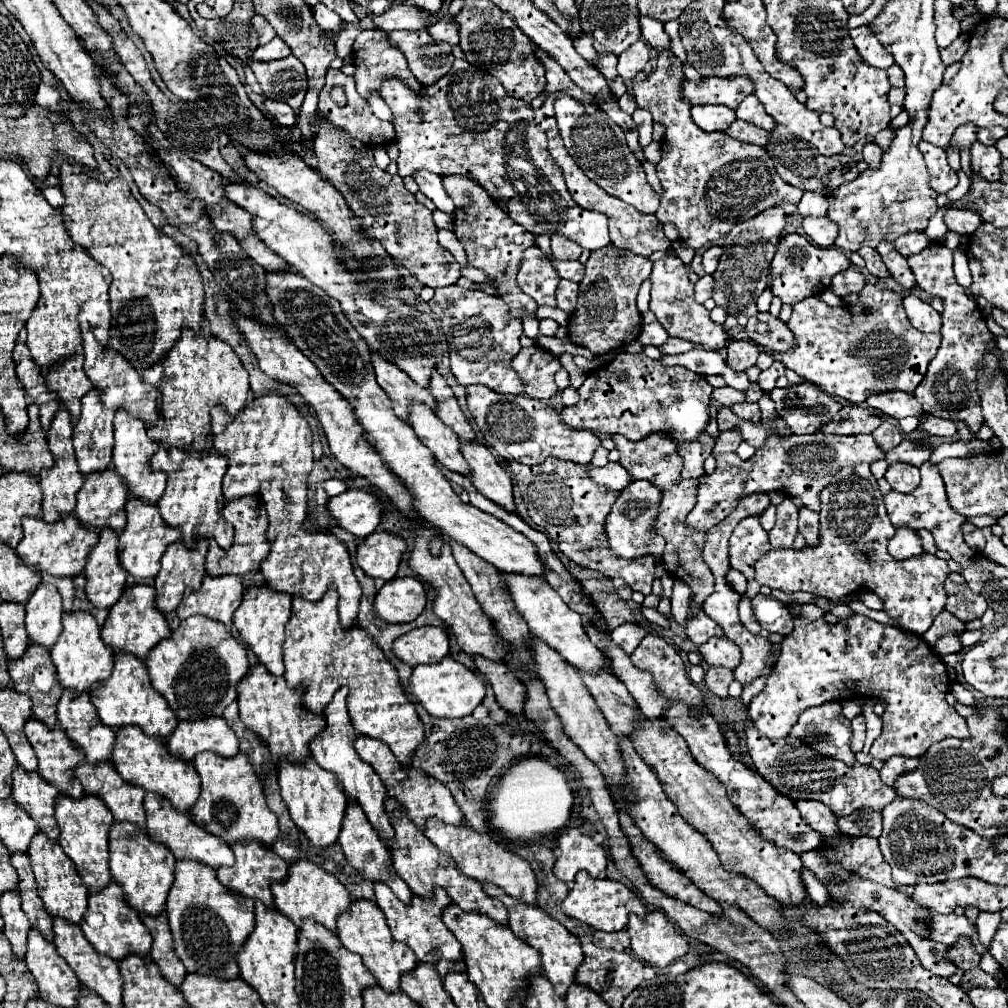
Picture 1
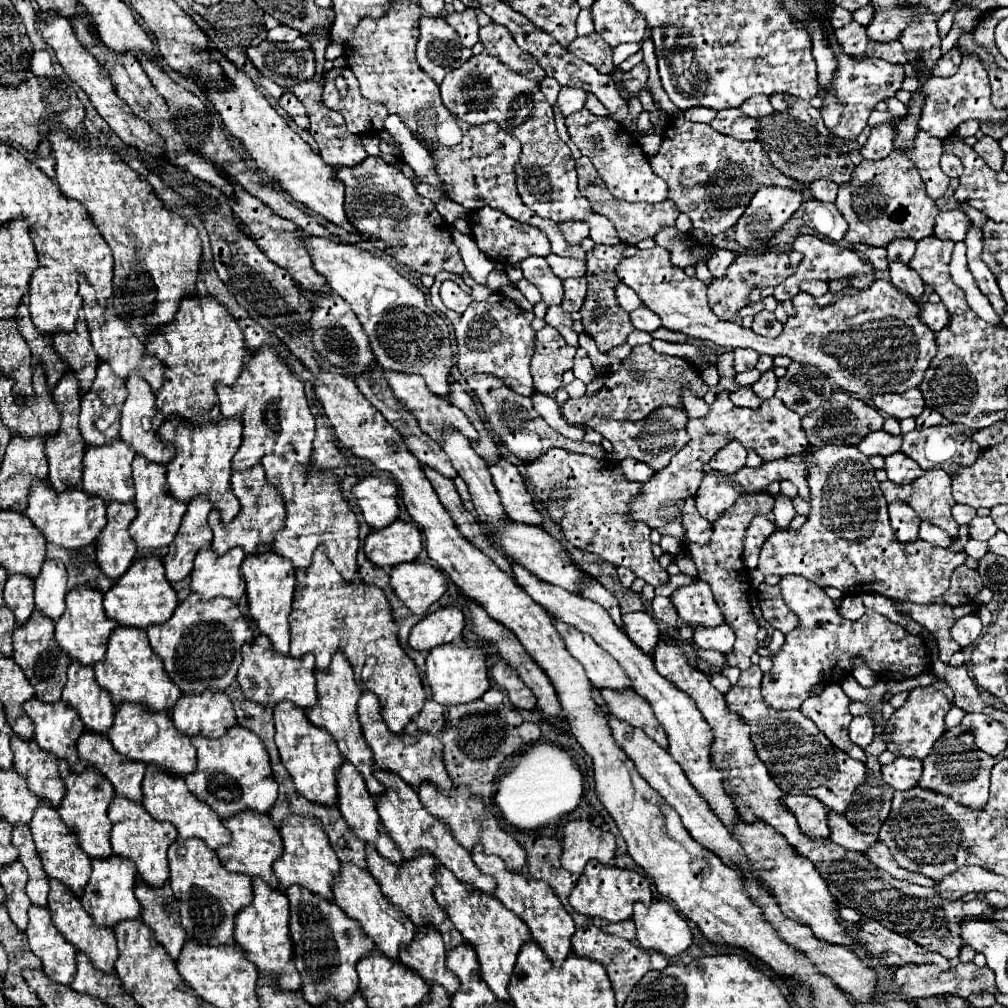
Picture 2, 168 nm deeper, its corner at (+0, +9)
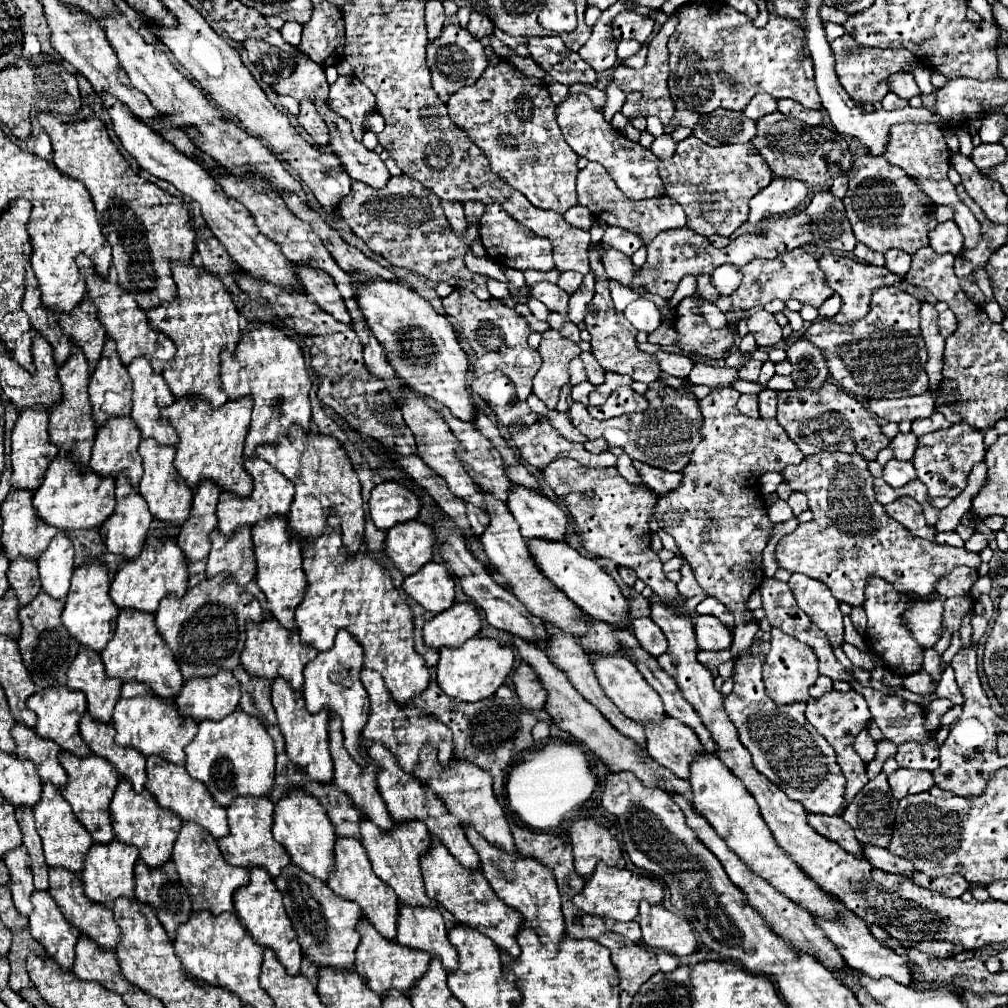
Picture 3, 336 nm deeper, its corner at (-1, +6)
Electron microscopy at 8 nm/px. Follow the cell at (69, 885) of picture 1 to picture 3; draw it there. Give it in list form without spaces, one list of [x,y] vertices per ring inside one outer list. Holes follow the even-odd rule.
[[[42,783],[42,799],[34,807],[34,817],[36,817],[36,829],[44,843],[46,863],[50,867],[64,867],[74,873],[80,873],[82,865],[84,865],[84,857],[86,857],[88,849],[92,847],[92,837],[84,829],[84,825],[80,825],[78,817],[72,813],[72,809],[70,809],[68,801],[62,797],[60,789],[54,787],[52,783]]]

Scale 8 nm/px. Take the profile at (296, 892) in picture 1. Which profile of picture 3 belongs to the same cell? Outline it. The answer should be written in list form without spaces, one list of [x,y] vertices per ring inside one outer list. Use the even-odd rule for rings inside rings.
[[[290,785],[286,795],[274,807],[272,833],[274,839],[286,849],[294,865],[298,865],[300,869],[322,881],[328,881],[328,875],[332,873],[332,865],[334,865],[336,831],[334,825],[330,823],[326,809],[320,805],[316,797],[308,795],[300,785]]]

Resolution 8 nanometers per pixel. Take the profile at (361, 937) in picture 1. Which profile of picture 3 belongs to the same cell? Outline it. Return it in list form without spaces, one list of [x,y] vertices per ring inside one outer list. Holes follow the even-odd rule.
[[[338,837],[334,843],[334,871],[328,877],[328,887],[350,899],[356,901],[364,913],[364,917],[388,939],[396,937],[396,919],[398,919],[398,897],[394,893],[394,889],[390,889],[384,881],[378,881],[378,877],[374,877],[374,871],[370,869],[370,861],[360,845],[358,839],[346,839],[346,837]]]

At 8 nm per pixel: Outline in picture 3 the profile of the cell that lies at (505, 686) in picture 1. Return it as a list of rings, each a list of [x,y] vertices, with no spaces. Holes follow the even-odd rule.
[[[520,663],[520,667],[514,671],[514,689],[522,701],[522,705],[530,711],[542,709],[546,703],[546,689],[542,687],[538,675],[534,673],[534,669],[528,663]]]

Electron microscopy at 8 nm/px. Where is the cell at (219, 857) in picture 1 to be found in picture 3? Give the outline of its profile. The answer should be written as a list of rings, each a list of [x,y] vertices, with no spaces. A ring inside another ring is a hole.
[[[146,757],[146,773],[148,773],[146,789],[156,797],[160,807],[166,807],[166,809],[174,811],[182,821],[194,821],[194,823],[202,825],[216,839],[220,839],[220,837],[224,837],[228,833],[226,809],[222,805],[218,805],[216,801],[212,801],[210,791],[206,789],[206,785],[202,785],[202,781],[192,779],[188,775],[186,767],[164,761],[162,757]]]

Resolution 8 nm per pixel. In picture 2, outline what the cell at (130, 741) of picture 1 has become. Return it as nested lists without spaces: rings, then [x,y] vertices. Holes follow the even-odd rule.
[[[117,706],[115,710],[115,722],[107,734],[113,748],[127,760],[133,762],[145,762],[163,768],[165,772],[171,772],[175,776],[185,778],[187,774],[193,774],[197,768],[195,750],[189,738],[181,738],[177,730],[173,730],[173,720],[169,714],[145,714],[139,706]]]

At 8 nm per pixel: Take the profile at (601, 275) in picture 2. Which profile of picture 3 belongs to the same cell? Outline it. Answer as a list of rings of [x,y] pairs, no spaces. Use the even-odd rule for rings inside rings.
[[[592,249],[590,251],[590,269],[596,275],[596,295],[588,303],[586,317],[584,317],[586,329],[592,335],[592,341],[590,341],[592,343],[592,353],[594,353],[596,361],[604,367],[604,371],[630,375],[634,381],[640,381],[640,383],[648,385],[648,383],[652,383],[660,377],[658,359],[654,355],[646,355],[646,353],[638,351],[638,347],[636,347],[636,333],[638,331],[626,321],[626,317],[622,313],[618,313],[614,309],[612,297],[610,297],[610,291],[608,291],[608,279],[606,279],[606,273],[602,269],[602,261],[598,261],[598,257],[600,257],[600,251]]]

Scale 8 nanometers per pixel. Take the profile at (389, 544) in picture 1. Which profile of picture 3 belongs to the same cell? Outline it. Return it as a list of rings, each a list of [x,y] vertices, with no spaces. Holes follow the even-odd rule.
[[[408,521],[388,531],[386,555],[408,577],[432,561],[434,543],[434,531],[428,525],[420,521]]]

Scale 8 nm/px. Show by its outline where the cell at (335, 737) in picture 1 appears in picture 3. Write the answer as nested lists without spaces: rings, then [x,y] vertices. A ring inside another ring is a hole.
[[[346,629],[338,631],[334,647],[330,651],[318,653],[312,661],[306,663],[304,669],[304,699],[306,699],[306,709],[310,713],[318,713],[320,709],[328,707],[332,713],[336,713],[342,719],[342,731],[344,731],[344,745],[348,753],[364,765],[360,757],[360,741],[362,741],[362,729],[366,725],[368,717],[368,693],[360,681],[360,671],[362,671],[362,645],[354,641],[352,633]]]

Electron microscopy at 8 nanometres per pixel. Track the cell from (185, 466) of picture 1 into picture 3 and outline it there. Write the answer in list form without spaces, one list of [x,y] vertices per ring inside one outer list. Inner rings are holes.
[[[190,395],[176,399],[170,407],[162,409],[162,417],[174,425],[180,437],[174,465],[186,485],[196,487],[200,481],[210,479],[224,491],[232,491],[242,497],[250,495],[254,485],[252,477],[244,469],[244,439],[250,429],[252,405],[252,397],[242,397],[236,401],[226,401],[222,407],[212,407],[202,395]]]

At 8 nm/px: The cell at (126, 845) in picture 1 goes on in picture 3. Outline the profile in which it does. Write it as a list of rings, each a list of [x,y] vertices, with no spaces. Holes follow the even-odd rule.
[[[122,779],[110,801],[110,817],[112,817],[112,827],[114,827],[116,839],[126,845],[138,847],[142,861],[150,869],[156,869],[158,865],[164,865],[166,859],[170,859],[172,845],[182,827],[182,819],[174,817],[174,811],[170,811],[170,809],[158,809],[154,797],[146,789],[142,793],[136,793],[130,787],[130,781]]]

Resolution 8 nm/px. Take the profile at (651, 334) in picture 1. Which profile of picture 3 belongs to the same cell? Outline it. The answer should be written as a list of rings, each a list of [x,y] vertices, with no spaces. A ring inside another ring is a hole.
[[[638,297],[636,301],[632,301],[626,311],[624,311],[626,319],[638,329],[638,331],[654,331],[660,327],[662,319],[660,319],[660,311],[658,307],[650,301],[650,299],[644,299],[644,297]]]

